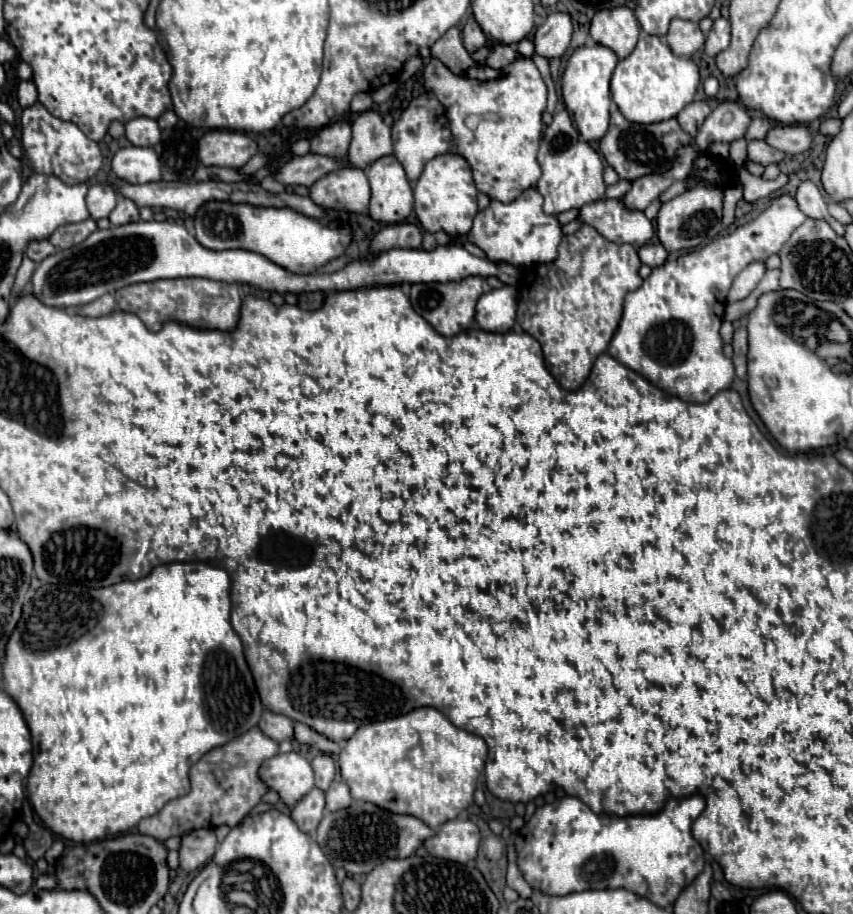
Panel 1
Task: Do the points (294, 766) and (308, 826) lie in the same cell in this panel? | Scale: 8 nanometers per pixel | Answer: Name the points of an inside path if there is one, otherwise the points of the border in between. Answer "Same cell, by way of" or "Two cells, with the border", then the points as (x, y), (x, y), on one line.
Two cells, with the border (291, 808), (294, 808), (296, 806), (296, 803), (298, 803), (300, 799), (303, 799), (315, 786)

